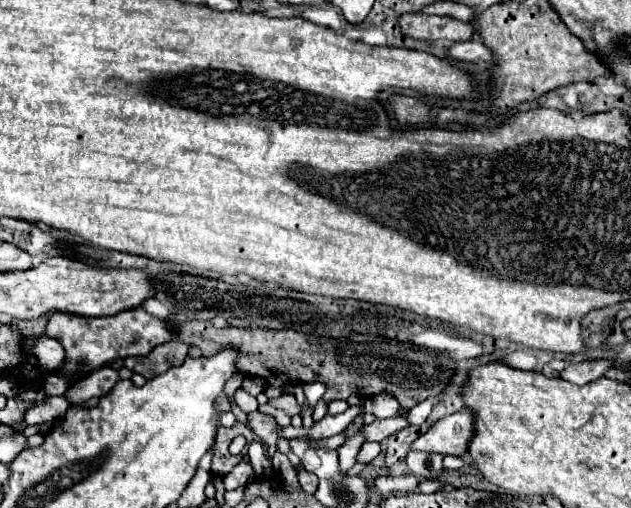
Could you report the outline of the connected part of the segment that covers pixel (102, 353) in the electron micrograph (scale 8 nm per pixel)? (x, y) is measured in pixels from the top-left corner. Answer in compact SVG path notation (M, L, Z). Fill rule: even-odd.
M141 306L133 310L125 310L115 316L105 316L105 318L85 318L85 316L75 316L67 312L53 312L45 326L45 334L49 338L59 340L61 346L65 348L65 360L53 372L65 380L75 380L79 374L81 376L91 374L117 358L145 356L155 346L171 340L171 330L167 322L147 314Z

